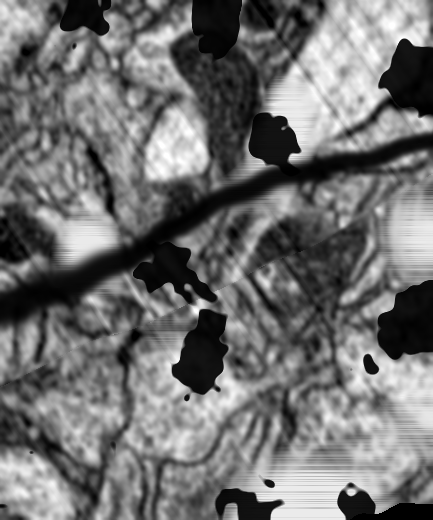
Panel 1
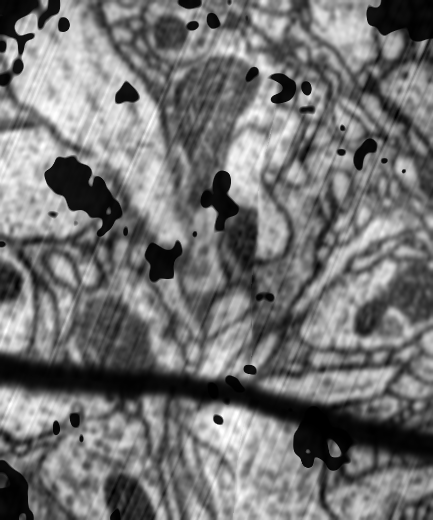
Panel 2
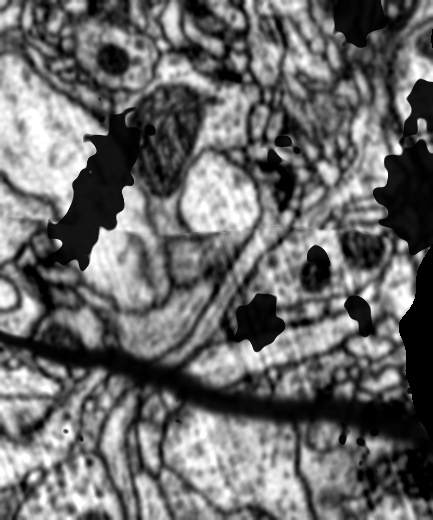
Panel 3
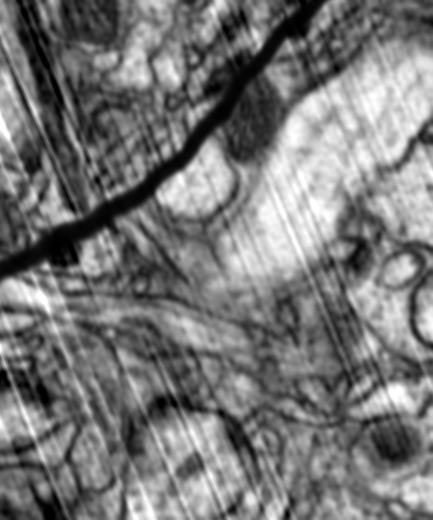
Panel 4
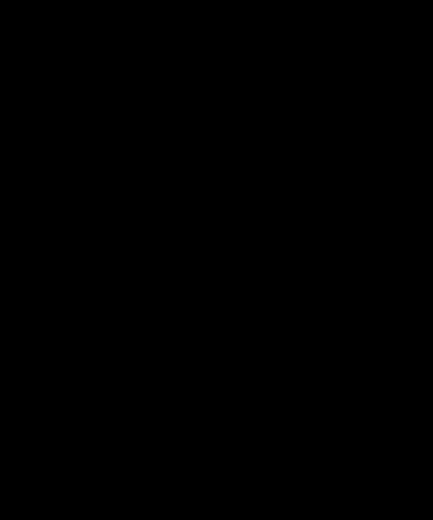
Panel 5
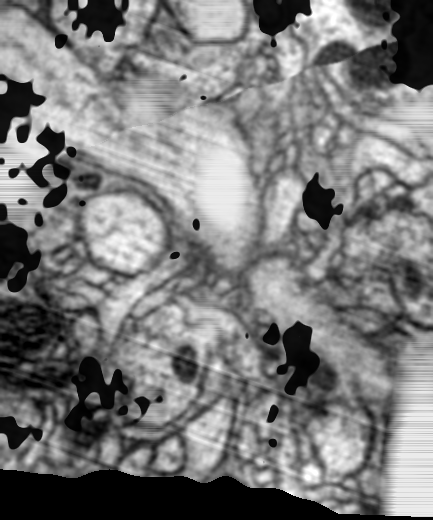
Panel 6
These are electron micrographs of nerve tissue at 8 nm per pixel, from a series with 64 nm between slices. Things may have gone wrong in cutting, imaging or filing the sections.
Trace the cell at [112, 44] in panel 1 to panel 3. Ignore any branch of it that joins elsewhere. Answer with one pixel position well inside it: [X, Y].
[265, 59]

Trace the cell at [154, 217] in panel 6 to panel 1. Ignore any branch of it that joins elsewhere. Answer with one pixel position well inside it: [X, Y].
[180, 146]

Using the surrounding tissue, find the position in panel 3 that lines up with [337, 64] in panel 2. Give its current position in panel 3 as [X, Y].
[288, 37]

